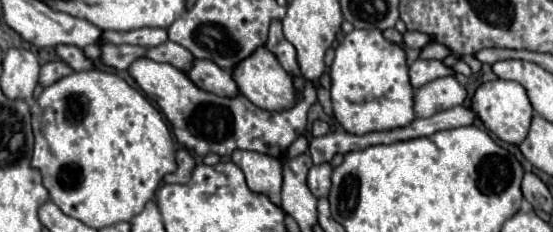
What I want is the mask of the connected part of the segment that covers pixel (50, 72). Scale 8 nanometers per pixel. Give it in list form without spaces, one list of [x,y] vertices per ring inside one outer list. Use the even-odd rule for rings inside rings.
[[[53,61],[53,63],[45,63],[43,67],[41,67],[41,75],[39,75],[39,85],[41,87],[47,87],[47,85],[53,85],[55,81],[59,81],[59,79],[63,79],[63,77],[67,77],[67,75],[71,75],[73,73],[73,69],[67,65],[67,63],[63,63],[63,61]]]

